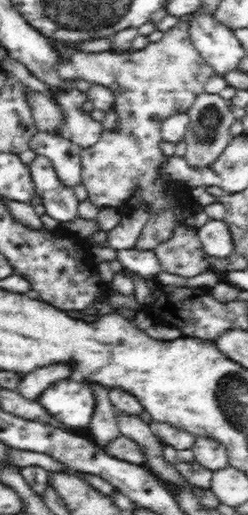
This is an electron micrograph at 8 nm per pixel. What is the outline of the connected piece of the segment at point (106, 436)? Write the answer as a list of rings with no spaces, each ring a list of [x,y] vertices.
[[[92,385],[95,408],[85,433],[100,447],[105,448],[114,439],[121,437],[117,424],[117,410],[108,399],[108,389],[102,385]]]

